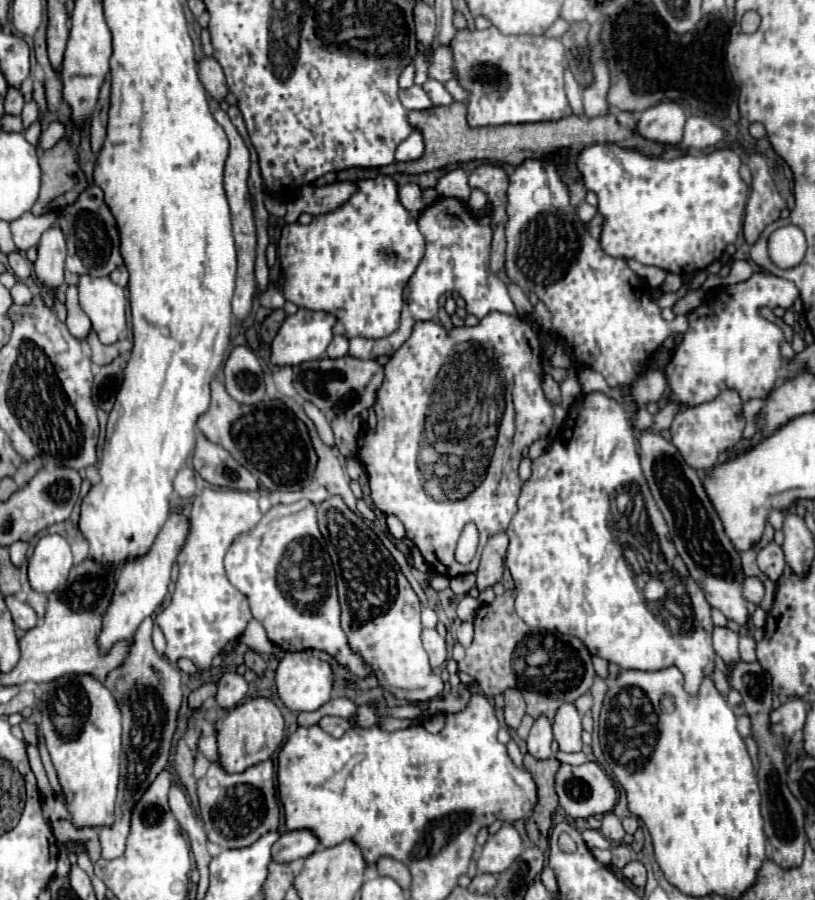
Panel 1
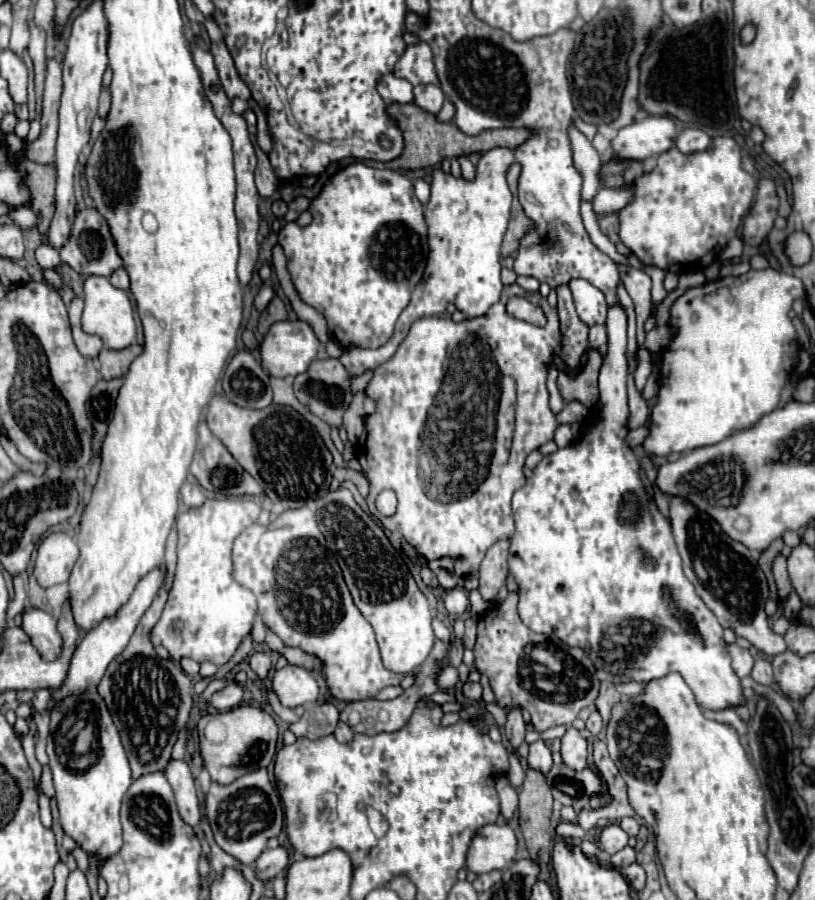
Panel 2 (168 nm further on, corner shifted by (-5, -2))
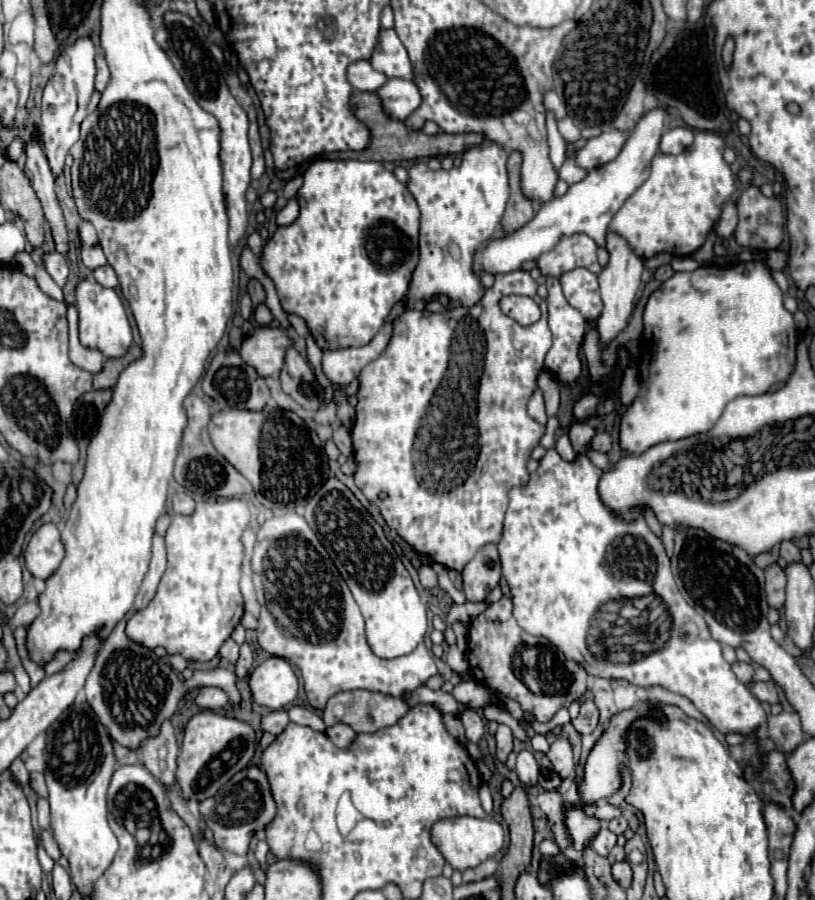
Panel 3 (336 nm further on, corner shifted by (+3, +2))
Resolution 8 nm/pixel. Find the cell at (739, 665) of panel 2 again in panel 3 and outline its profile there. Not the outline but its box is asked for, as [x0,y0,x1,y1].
[733,662,753,686]

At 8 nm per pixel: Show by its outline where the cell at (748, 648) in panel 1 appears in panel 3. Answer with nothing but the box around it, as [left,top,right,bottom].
[751,682,779,704]

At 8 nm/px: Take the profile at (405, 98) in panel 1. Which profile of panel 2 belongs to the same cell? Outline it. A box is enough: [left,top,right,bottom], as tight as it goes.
[379,74,415,104]

